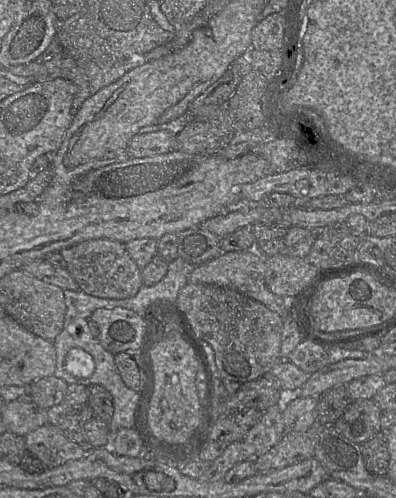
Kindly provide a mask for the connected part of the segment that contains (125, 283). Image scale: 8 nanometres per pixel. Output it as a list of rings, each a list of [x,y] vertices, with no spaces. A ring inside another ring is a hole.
[[[106,238],[93,239],[78,243],[60,251],[66,261],[66,269],[79,285],[80,290],[86,294],[107,299],[126,299],[135,296],[141,286],[141,269],[128,254],[125,243]]]

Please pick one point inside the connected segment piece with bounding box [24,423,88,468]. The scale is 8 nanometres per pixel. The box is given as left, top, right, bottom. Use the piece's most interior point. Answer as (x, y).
(48, 442)

